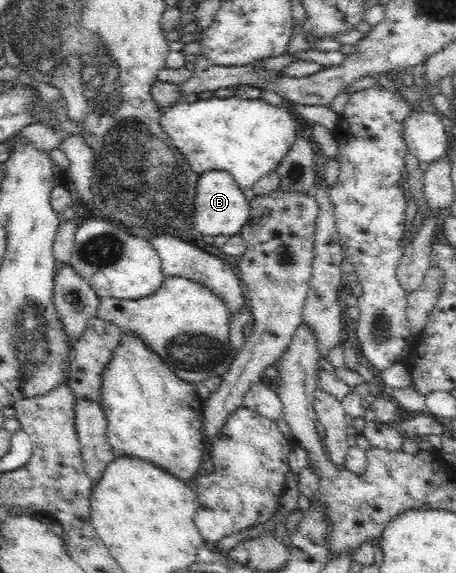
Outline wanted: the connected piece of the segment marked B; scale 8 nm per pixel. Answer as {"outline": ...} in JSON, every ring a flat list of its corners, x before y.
{"outline":[[207,171,196,179,196,193,192,201,192,215,188,225,201,236,234,236,241,233,244,224,249,217,250,206,246,201,242,190,225,171]]}

